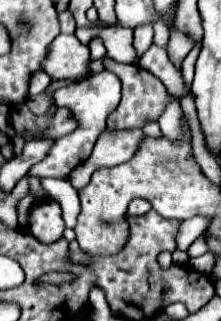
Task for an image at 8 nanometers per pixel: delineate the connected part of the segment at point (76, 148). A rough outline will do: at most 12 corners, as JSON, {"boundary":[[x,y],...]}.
{"boundary":[[109,70],[55,90],[77,130],[57,138],[29,176],[65,180],[85,162],[121,100]]}

